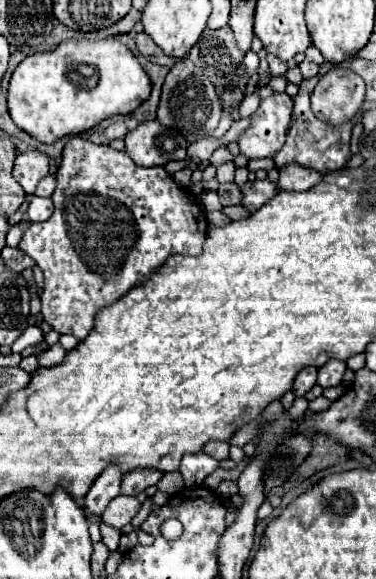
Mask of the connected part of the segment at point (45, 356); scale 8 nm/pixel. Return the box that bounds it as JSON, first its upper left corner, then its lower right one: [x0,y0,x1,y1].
[37,343,67,367]

